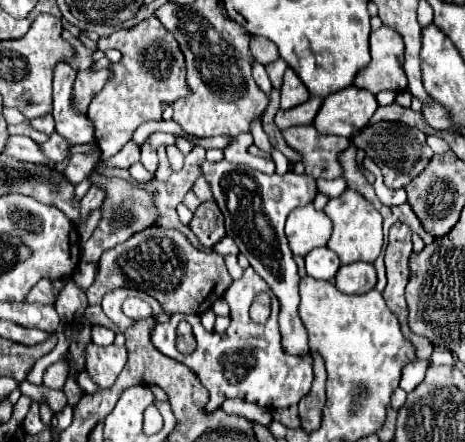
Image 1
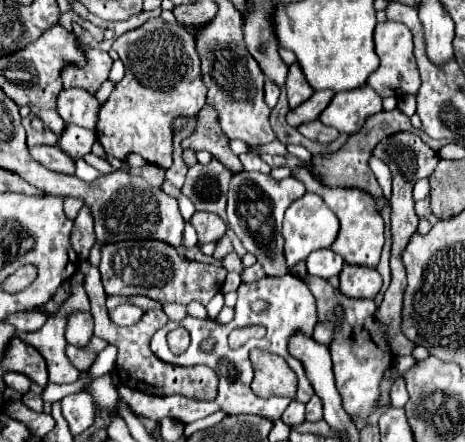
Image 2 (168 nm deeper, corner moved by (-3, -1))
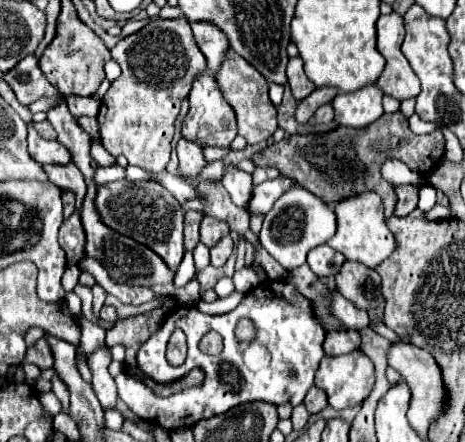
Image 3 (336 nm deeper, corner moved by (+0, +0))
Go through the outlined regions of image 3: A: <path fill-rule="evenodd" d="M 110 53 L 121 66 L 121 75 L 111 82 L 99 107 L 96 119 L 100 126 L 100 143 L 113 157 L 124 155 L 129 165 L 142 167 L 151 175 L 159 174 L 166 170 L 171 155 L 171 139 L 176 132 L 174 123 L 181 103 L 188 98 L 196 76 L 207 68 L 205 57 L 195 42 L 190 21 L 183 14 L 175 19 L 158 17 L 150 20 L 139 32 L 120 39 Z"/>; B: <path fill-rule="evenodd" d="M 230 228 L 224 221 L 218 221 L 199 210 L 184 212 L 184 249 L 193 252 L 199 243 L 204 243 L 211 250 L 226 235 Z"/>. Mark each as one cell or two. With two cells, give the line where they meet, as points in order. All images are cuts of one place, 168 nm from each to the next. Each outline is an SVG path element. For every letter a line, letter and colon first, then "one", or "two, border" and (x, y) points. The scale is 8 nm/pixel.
A: one
B: two, border (204, 214), (198, 224), (200, 242)

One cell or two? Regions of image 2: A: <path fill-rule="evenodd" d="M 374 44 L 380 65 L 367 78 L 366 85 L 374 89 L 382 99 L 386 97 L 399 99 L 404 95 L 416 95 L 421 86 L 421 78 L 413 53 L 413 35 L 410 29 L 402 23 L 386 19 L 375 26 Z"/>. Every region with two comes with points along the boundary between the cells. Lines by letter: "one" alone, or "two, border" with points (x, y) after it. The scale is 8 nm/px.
A: one

